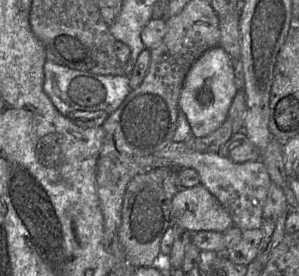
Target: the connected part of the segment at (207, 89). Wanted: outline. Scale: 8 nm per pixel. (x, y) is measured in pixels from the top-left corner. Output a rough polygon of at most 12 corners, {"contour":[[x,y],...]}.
{"contour":[[219,45],[185,77],[178,106],[194,137],[224,123],[237,90]]}

